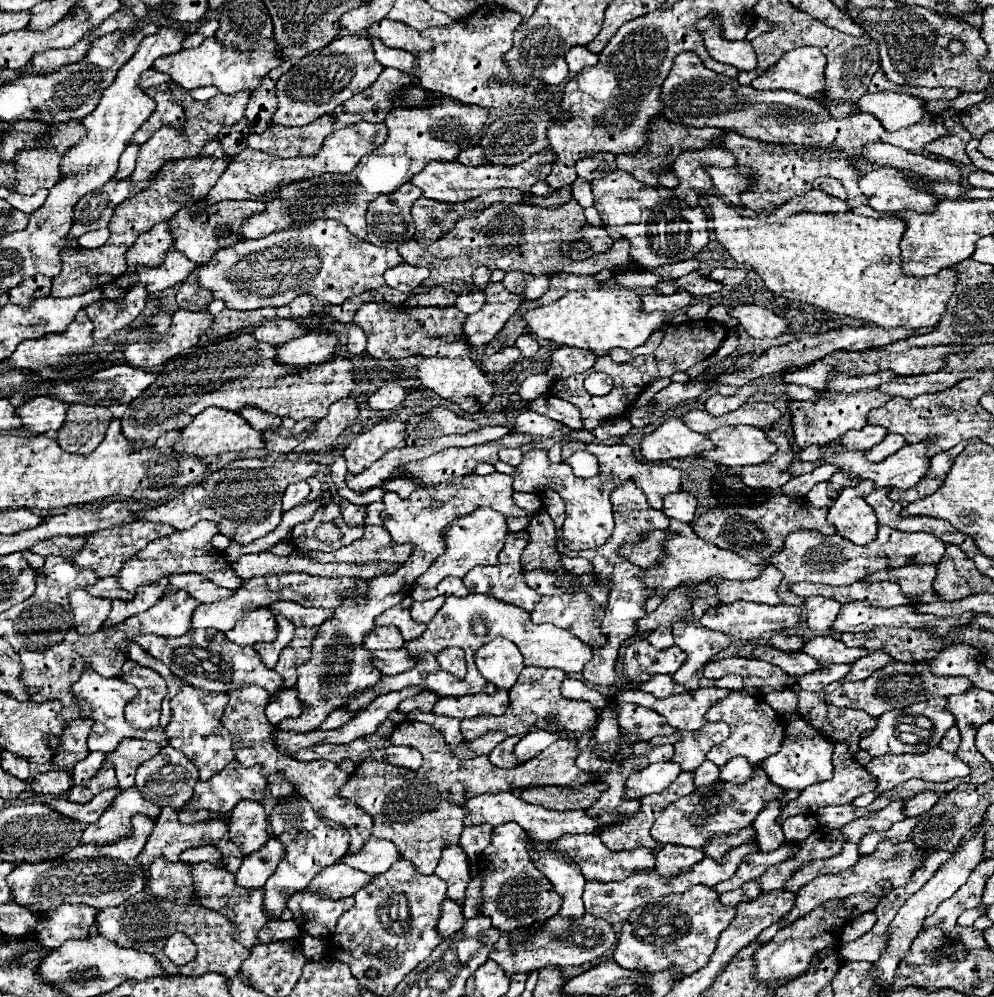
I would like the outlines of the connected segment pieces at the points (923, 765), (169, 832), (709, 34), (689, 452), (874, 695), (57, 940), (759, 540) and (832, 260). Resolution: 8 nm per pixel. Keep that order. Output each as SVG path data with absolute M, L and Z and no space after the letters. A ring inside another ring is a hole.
M939 746L931 748L929 752L917 754L917 756L915 754L899 754L899 756L885 754L881 758L873 758L865 768L867 768L869 774L873 774L877 778L877 788L873 792L855 798L851 802L853 806L869 806L882 792L901 784L901 782L905 782L905 780L911 780L911 778L921 778L921 780L931 780L931 782L947 782L951 778L961 778L961 776L969 774L969 766L965 762L961 762L955 754L949 754L949 752L941 750Z
M163 808L161 814L159 814L159 820L157 820L157 824L155 824L155 830L151 832L151 836L149 836L143 852L139 854L139 862L143 864L145 870L149 868L151 860L153 860L155 856L163 856L163 858L169 860L169 862L177 862L179 856L181 856L181 852L185 852L187 848L207 846L207 844L215 846L219 840L223 840L223 838L227 836L227 832L229 832L229 824L227 824L227 820L223 820L223 818L211 818L211 820L207 820L207 822L199 822L199 824L181 824L179 818L177 818L177 810L173 810L173 808Z
M713 18L699 20L699 30L703 32L705 46L709 54L723 62L735 66L739 72L753 72L757 68L757 56L753 52L751 42L725 42L721 40L721 26Z
M681 416L665 420L653 434L647 434L641 440L641 452L649 462L699 456L707 448L711 448L711 440L707 440L705 434L687 428Z
M891 662L885 668L873 672L873 676L859 680L859 682L845 682L843 686L835 688L825 700L839 708L859 708L865 710L871 716L881 716L887 710L907 708L915 702L931 700L937 696L951 696L951 694L963 694L973 684L963 676L933 676L923 666L913 666L907 662Z
M61 904L39 916L41 928L35 928L35 934L47 948L59 948L69 938L87 936L95 914L87 904Z
M777 494L765 500L759 506L733 506L733 508L717 508L711 510L695 522L693 530L699 538L717 544L719 548L727 548L743 556L747 562L757 564L769 558L783 546L787 534L795 530L817 530L823 534L835 534L835 528L827 522L827 508L813 508L803 496L785 496Z
M701 194L701 198L709 204L721 248L735 262L751 266L769 290L785 298L883 328L937 328L945 312L945 302L955 290L957 272L951 268L923 278L903 274L899 240L905 224L895 216L865 218L851 210L843 214L797 212L783 222L769 222L771 212L741 216L721 196Z

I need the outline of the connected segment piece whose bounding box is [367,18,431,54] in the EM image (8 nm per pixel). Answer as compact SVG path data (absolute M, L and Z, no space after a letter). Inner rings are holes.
M389 18L371 24L367 28L367 36L379 38L389 48L401 48L411 54L417 54L421 50L431 50L431 42L421 38L421 34L415 32L415 28L407 28L407 24L399 24L397 20Z

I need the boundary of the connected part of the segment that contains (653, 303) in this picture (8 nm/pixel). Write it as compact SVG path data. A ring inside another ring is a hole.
M678 290L675 294L654 294L643 296L641 306L645 312L663 311L676 312L691 304L692 296L685 290Z

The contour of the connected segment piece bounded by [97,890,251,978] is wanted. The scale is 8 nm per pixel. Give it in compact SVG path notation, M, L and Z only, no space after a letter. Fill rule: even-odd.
M143 890L135 896L131 896L127 902L115 908L107 908L105 912L97 914L99 934L107 940L115 942L121 948L133 948L139 952L147 952L157 958L159 966L163 966L163 946L165 940L173 932L185 932L195 944L197 944L197 956L191 962L191 974L207 974L207 972L221 972L223 976L231 978L239 972L243 960L249 956L249 948L243 948L231 936L231 922L225 920L219 912L211 912L209 908L201 908L199 904L191 906L179 906L169 900L155 898L151 892Z

